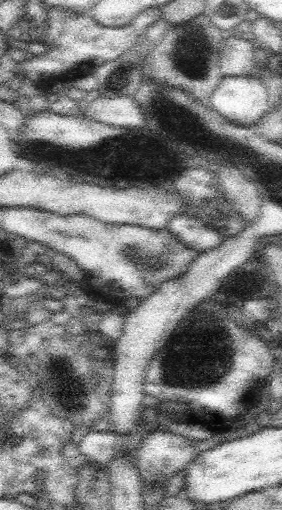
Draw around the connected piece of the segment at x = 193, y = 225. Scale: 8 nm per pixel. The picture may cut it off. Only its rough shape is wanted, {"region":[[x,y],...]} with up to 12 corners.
{"region":[[177,214],[165,226],[187,248],[207,252],[223,230],[199,216]]}

